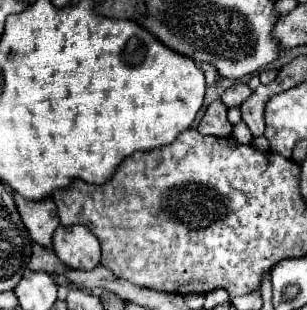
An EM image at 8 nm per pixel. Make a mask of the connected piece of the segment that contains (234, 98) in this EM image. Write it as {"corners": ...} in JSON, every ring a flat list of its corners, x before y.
{"corners":[[237,83,221,95,221,101,225,103,225,107,239,107,249,95,251,95,251,89,245,83]]}

